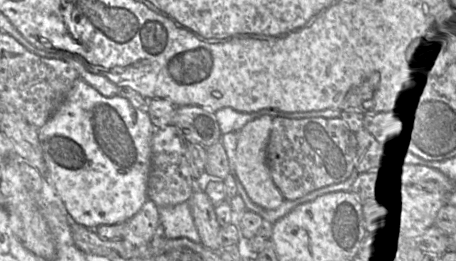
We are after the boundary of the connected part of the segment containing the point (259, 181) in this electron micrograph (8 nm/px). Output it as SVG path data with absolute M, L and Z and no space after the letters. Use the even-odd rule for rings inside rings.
M262 115L249 121L238 131L234 161L235 180L238 179L250 200L263 209L277 208L285 200L272 181L266 158L272 119L269 115Z

